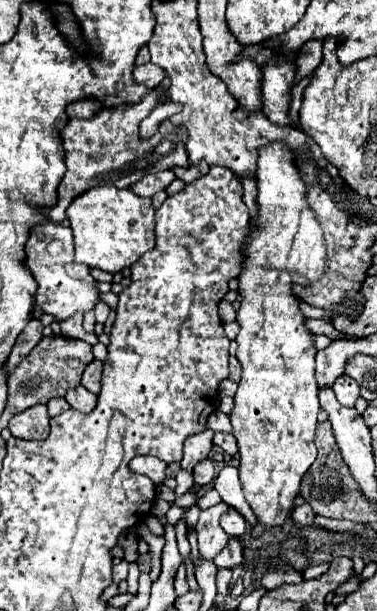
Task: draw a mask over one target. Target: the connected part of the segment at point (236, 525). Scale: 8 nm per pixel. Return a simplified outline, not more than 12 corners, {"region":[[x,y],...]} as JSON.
{"region":[[238,510],[222,516],[222,528],[230,536],[242,536],[246,520]]}

